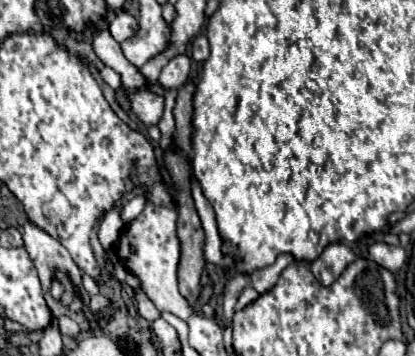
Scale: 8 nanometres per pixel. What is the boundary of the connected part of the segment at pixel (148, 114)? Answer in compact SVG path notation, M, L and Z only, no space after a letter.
M135 91L129 93L129 103L131 111L143 121L143 125L157 125L159 119L163 117L163 97L153 95L151 91Z

